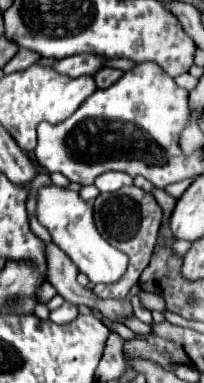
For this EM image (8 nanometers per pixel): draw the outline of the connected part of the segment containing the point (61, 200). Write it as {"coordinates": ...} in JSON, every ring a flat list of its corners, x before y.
{"coordinates":[[56,185,42,187,38,191,36,217,50,231,52,241,72,259,72,263,76,263,78,271,84,273,92,285,98,285,98,283,112,285,112,283,120,281,120,277,128,269,128,255,114,249,108,241,104,241,100,237,100,233,96,231,96,225,94,225,92,205,82,201,76,191,62,189]]}

